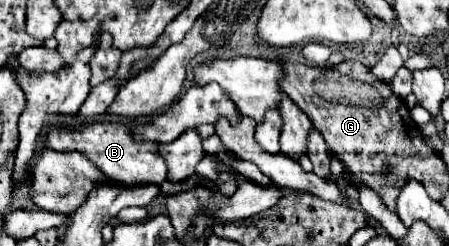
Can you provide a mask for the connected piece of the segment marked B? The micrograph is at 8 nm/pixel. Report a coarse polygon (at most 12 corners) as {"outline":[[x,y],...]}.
{"outline":[[122,124],[52,130],[48,148],[72,148],[110,180],[154,184],[178,194],[198,174],[170,182],[152,142],[136,142]]}

